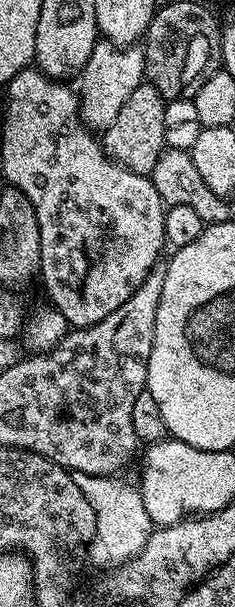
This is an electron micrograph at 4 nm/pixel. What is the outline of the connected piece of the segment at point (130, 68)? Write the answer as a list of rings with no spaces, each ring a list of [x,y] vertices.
[[[98,41],[86,65],[78,72],[79,79],[78,98],[81,120],[85,128],[103,133],[107,127],[114,125],[114,117],[118,117],[122,105],[130,101],[130,93],[134,93],[134,89],[138,89],[138,85],[145,82],[144,52],[136,45],[121,48],[107,41]]]

